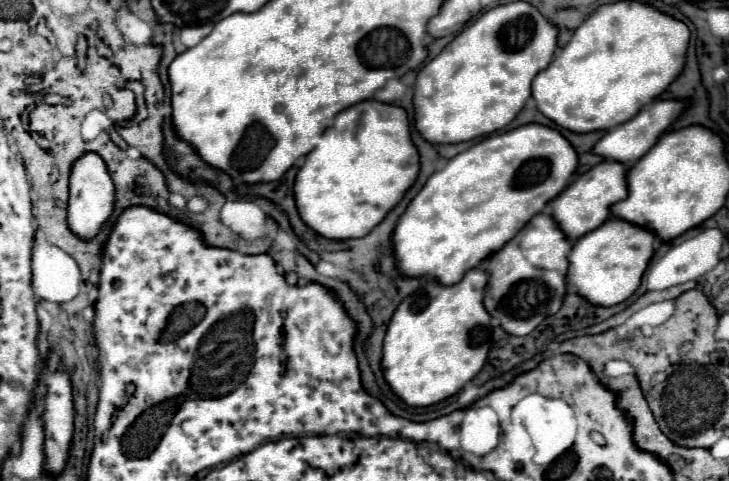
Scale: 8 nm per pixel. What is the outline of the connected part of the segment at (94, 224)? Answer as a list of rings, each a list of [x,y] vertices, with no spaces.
[[[86,153],[72,165],[72,173],[70,173],[68,229],[76,237],[90,241],[102,231],[102,227],[108,221],[108,217],[112,215],[112,211],[114,211],[114,183],[106,171],[106,165],[104,165],[102,157],[98,157],[96,153]]]

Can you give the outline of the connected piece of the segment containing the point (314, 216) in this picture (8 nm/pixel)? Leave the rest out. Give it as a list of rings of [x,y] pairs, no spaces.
[[[364,101],[336,115],[294,179],[300,219],[326,239],[364,237],[412,187],[420,171],[402,107]]]

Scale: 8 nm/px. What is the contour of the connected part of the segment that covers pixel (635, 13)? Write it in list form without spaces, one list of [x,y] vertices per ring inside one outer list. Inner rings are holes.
[[[620,1],[614,5],[602,5],[574,31],[570,43],[558,53],[558,57],[534,77],[532,97],[536,107],[544,117],[572,133],[592,133],[618,127],[620,123],[632,119],[642,105],[664,93],[676,79],[684,67],[688,39],[690,31],[682,21],[672,19],[670,15],[664,15],[644,3]]]

